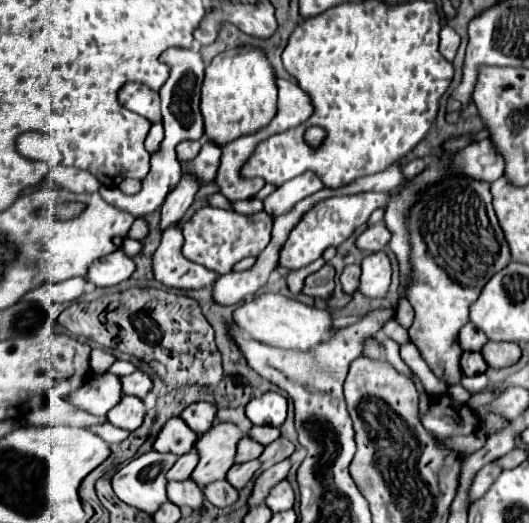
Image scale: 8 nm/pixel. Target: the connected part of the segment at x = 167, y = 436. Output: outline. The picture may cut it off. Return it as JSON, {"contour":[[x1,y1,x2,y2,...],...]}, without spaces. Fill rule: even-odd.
{"contour":[[174,417,160,429,152,449,158,453,184,455,186,451,192,449,194,441,196,441,196,433,180,417]]}

